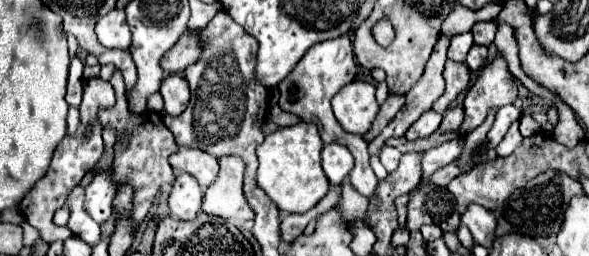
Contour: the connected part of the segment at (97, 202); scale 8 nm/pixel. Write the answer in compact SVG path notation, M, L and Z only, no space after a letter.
M110 168L98 174L90 182L90 186L86 186L86 212L98 224L104 224L112 214L112 200L116 196L116 190L108 180L110 180Z

